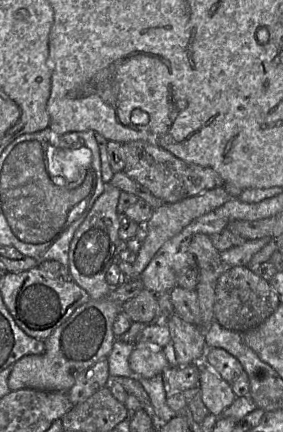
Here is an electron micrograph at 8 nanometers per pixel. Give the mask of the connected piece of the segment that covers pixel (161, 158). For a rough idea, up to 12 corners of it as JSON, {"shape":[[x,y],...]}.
{"shape":[[145,141],[124,143],[123,172],[164,203],[225,185],[212,168]]}

